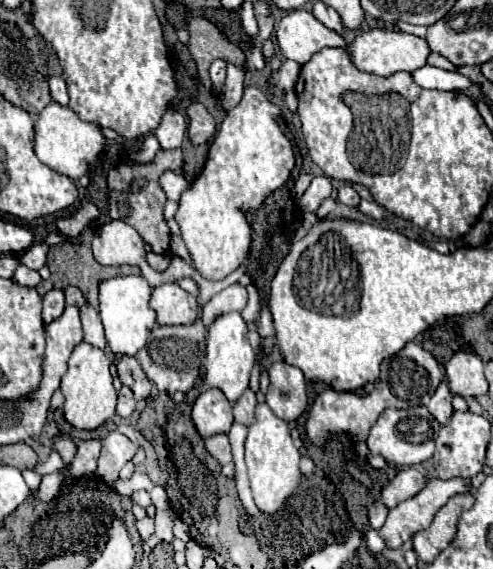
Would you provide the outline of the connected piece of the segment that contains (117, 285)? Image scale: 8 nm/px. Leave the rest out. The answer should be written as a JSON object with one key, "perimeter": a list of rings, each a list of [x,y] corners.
{"perimeter":[[[142,274],[130,276],[116,276],[100,282],[100,318],[106,330],[106,340],[110,350],[116,356],[134,356],[148,340],[150,330],[156,322],[154,310],[148,306],[152,296],[152,286],[146,282]]]}

